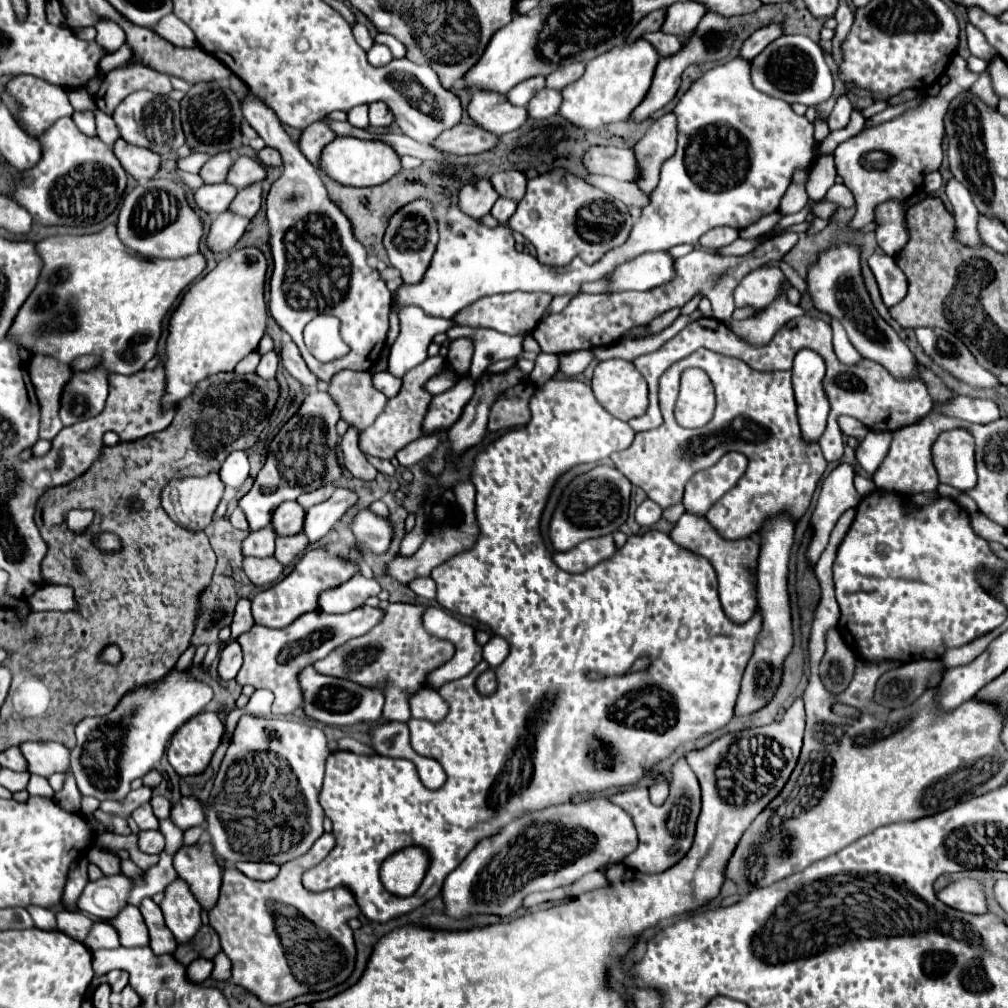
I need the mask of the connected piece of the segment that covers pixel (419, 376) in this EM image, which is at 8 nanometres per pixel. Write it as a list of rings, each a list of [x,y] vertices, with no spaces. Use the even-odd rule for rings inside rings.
[[[443,356],[427,358],[415,370],[409,370],[407,376],[403,376],[403,386],[401,386],[399,394],[387,402],[385,412],[375,420],[375,424],[369,426],[359,436],[359,446],[361,446],[363,452],[369,452],[369,454],[373,454],[377,458],[391,460],[397,450],[401,450],[403,446],[407,446],[409,442],[413,442],[413,440],[417,440],[421,436],[421,422],[423,422],[423,416],[425,416],[427,406],[431,402],[431,394],[425,390],[425,382],[431,376],[439,374],[439,368],[443,366],[443,362],[445,362]]]

